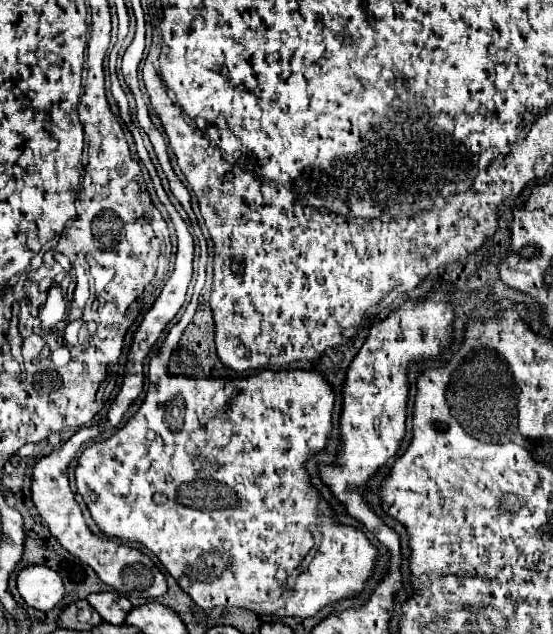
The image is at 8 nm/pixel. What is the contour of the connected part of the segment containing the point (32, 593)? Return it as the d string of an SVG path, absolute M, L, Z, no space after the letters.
M27 565L17 573L17 591L25 603L39 611L53 609L65 595L61 577L47 565Z

